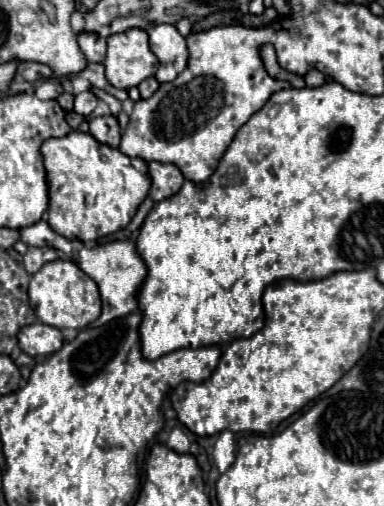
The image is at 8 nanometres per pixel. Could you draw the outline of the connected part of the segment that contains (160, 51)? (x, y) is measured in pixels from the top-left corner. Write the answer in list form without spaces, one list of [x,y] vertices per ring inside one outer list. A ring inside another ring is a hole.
[[[157,24],[147,30],[149,46],[159,60],[155,78],[159,82],[171,82],[187,66],[187,44],[173,24]]]

